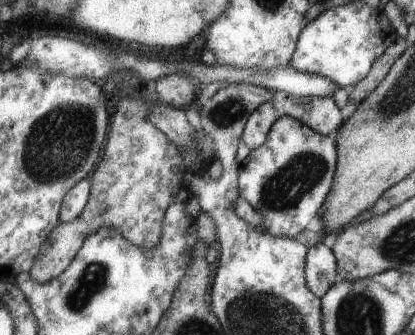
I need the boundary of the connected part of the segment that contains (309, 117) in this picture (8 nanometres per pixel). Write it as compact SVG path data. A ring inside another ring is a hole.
M278 91L273 94L273 97L260 107L251 115L248 119L247 125L244 127L244 133L242 134L241 141L247 145L250 150L257 149L263 142L267 141L269 130L272 129L272 125L283 116L289 116L293 119L301 120L303 123L308 124L313 131L320 133L321 135L329 135L331 131L337 131L343 123L343 117L341 117L341 111L339 107L335 105L332 96L327 97L319 96L290 96L284 91Z

